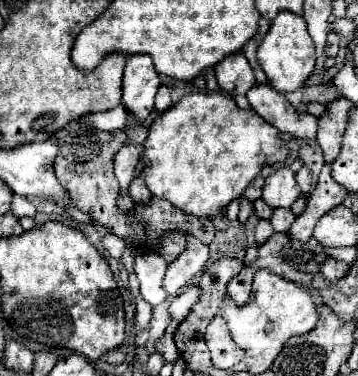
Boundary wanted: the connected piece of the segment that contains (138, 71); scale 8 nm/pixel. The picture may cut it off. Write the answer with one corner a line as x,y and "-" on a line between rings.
150,55
126,57
122,103
124,103
126,111
138,123
142,123
146,117
150,117
150,113
154,109
154,95
156,95
158,87
160,87
160,77
154,71

